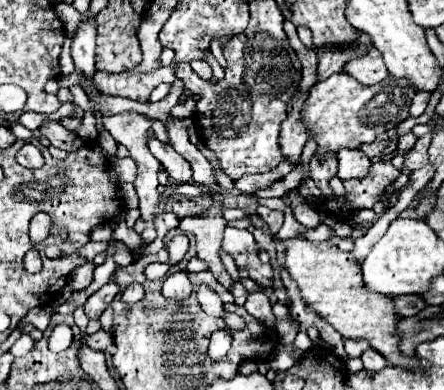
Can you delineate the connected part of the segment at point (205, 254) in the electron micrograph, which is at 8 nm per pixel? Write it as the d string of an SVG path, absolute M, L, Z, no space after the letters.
M213 196L213 200L215 202L209 208L209 212L205 212L203 216L195 216L195 218L183 218L179 228L183 232L193 232L197 236L197 256L211 266L211 272L221 282L221 286L227 286L227 290L231 290L233 280L227 274L227 270L223 268L221 258L217 254L217 250L221 248L223 230L225 230L227 222L223 218L221 196Z

